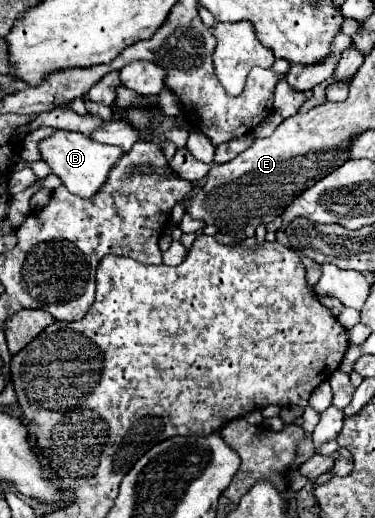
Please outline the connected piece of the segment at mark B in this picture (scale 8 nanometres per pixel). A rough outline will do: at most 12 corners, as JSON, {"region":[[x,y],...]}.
{"region":[[58,130],[42,160],[72,194],[94,196],[122,148]]}

